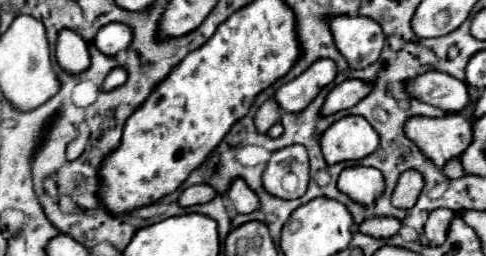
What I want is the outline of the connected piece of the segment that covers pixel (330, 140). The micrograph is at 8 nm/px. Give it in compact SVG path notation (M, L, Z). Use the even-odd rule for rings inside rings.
M344 116L322 134L320 148L328 166L356 162L378 148L378 134L362 116Z

